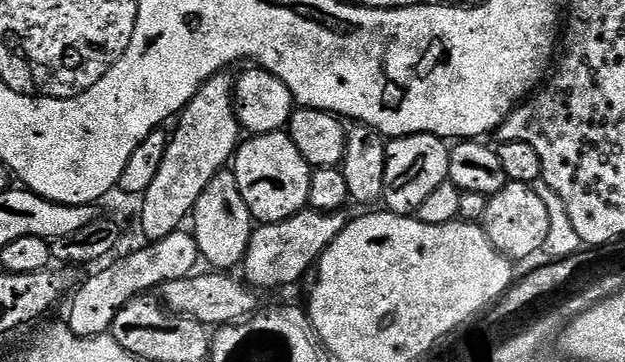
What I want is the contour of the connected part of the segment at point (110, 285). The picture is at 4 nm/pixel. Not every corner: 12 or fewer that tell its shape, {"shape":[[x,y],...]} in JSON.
{"shape":[[181,229],[105,264],[73,292],[66,324],[105,336],[130,301],[190,276]]}

